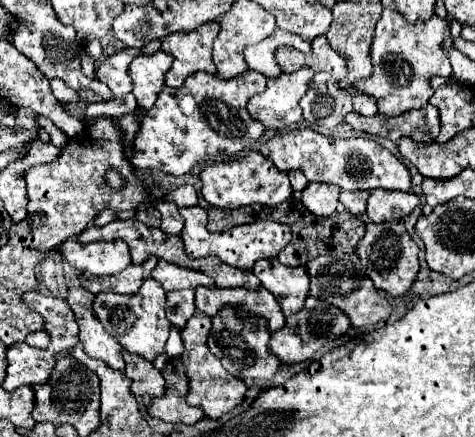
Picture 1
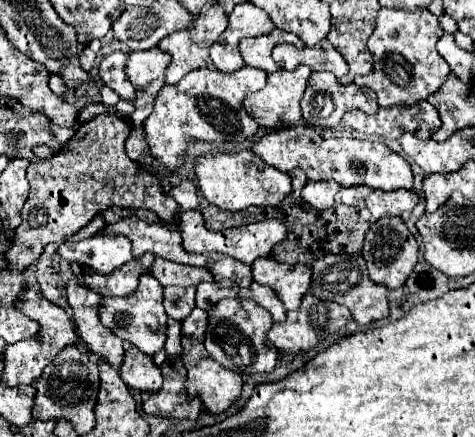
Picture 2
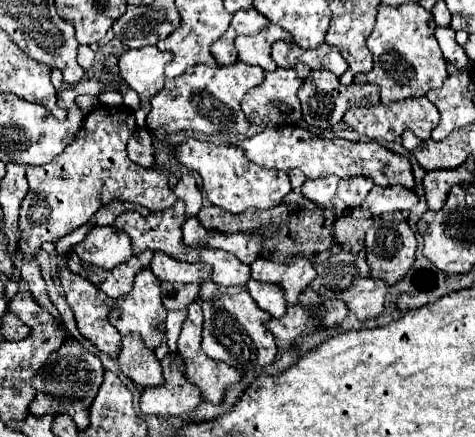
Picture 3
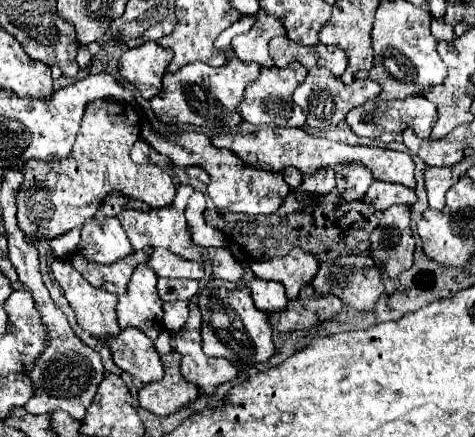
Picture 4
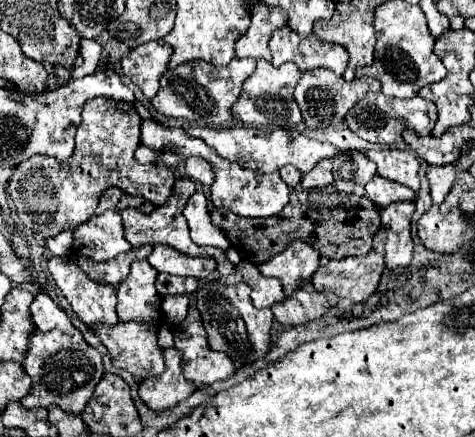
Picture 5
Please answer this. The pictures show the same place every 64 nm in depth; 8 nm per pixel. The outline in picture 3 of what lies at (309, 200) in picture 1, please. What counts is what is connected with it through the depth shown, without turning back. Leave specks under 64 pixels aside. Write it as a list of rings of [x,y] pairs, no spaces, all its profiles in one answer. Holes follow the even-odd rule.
[[[320,176],[314,180],[306,180],[302,184],[302,194],[314,202],[326,202],[334,198],[336,184],[338,184],[336,176]]]

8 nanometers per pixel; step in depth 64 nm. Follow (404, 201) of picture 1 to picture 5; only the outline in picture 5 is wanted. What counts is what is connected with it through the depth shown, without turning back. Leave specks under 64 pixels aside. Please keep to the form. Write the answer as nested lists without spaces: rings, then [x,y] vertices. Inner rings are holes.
[[[378,174],[372,176],[372,180],[364,188],[366,188],[366,196],[380,208],[384,208],[396,200],[414,200],[414,192],[410,188],[404,188],[402,184],[386,180]]]

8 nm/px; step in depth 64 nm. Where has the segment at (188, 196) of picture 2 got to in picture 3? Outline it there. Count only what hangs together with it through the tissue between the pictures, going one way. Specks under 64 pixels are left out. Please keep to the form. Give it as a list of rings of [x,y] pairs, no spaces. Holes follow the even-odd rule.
[[[186,174],[180,178],[180,182],[174,186],[174,192],[178,198],[186,200],[186,218],[196,218],[202,208],[202,194],[196,188],[194,176]]]

